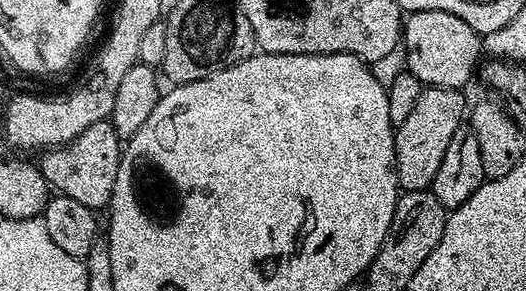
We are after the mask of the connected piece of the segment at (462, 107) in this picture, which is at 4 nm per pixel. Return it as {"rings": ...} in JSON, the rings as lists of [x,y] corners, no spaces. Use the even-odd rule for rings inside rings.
{"rings":[[[427,87],[417,99],[413,111],[395,131],[395,170],[399,188],[403,193],[430,189],[441,159],[445,159],[445,150],[453,140],[453,135],[464,128],[469,113],[469,104],[464,94],[449,87]]]}

